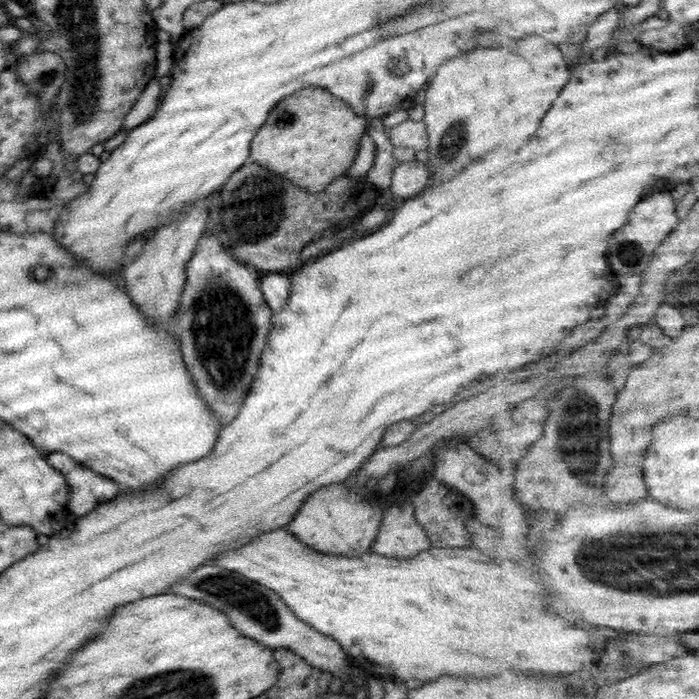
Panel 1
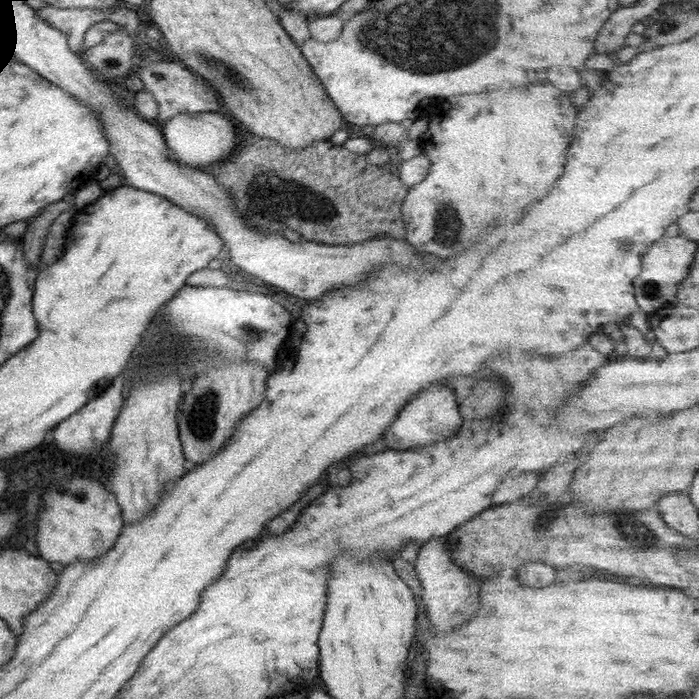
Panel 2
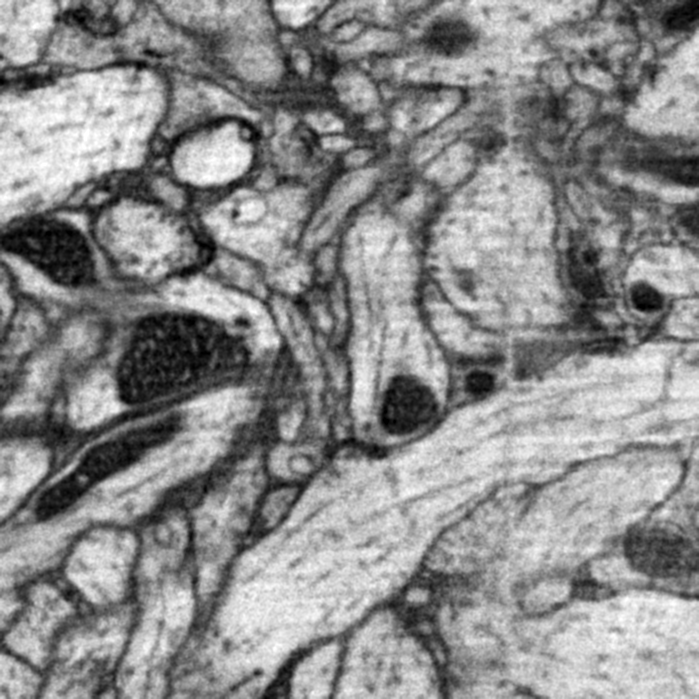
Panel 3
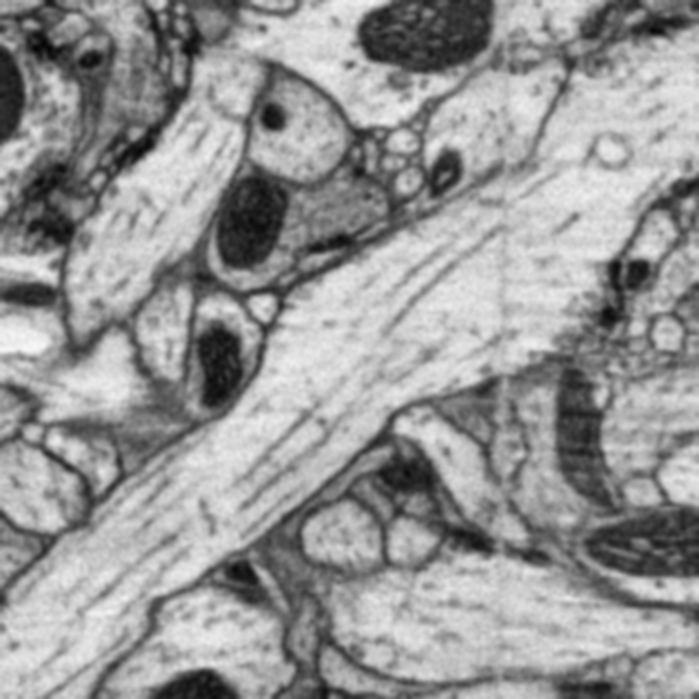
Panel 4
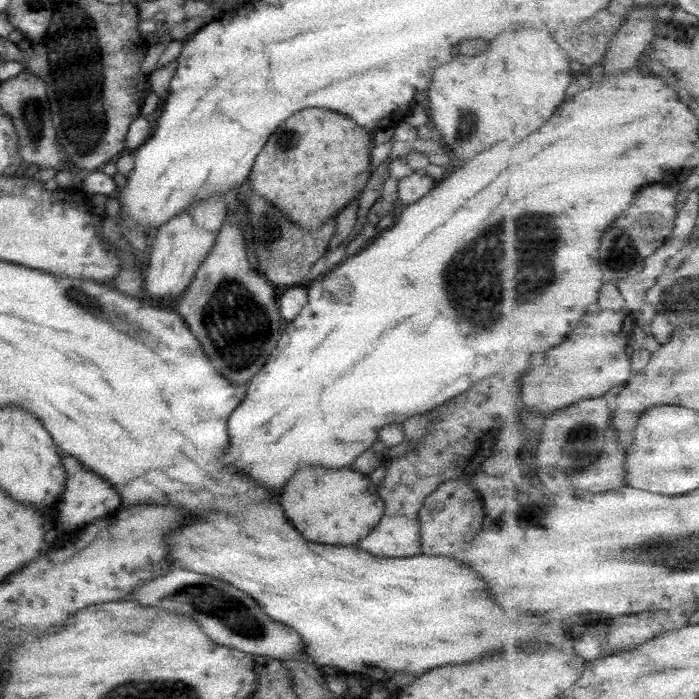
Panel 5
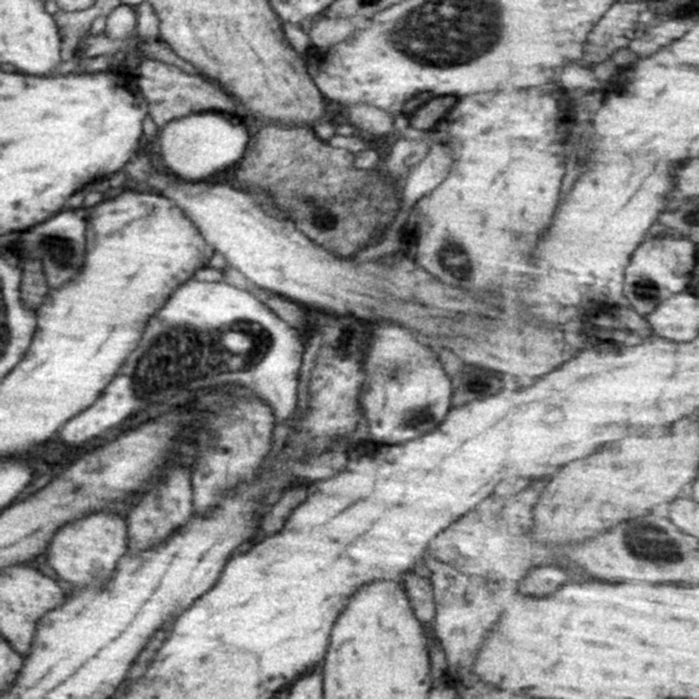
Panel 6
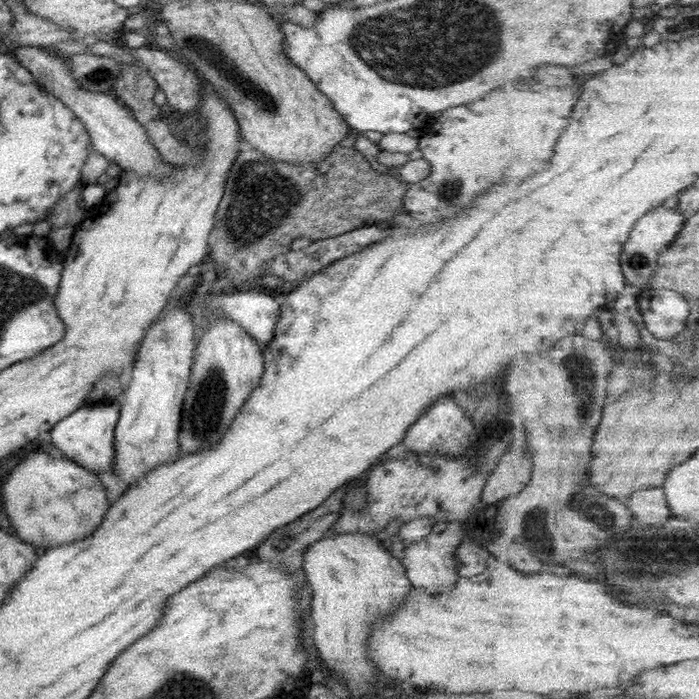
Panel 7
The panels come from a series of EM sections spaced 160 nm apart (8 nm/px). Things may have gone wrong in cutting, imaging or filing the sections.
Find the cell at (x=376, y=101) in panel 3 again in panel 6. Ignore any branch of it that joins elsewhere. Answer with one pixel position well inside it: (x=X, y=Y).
(x=373, y=120)

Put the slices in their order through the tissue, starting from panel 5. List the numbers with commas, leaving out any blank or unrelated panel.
5, 1, 4, 7, 2, 6, 3

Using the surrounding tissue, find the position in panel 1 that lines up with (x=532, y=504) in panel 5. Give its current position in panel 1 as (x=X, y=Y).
(x=529, y=503)

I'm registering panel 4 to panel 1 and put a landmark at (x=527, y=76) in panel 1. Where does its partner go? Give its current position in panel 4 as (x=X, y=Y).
(x=527, y=79)

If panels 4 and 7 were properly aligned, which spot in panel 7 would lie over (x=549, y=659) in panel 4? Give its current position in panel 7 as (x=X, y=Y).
(x=532, y=670)

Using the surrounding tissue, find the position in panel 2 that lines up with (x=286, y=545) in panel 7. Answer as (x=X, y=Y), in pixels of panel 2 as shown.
(x=287, y=538)

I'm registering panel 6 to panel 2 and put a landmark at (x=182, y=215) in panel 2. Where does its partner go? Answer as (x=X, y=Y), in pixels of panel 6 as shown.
(x=180, y=213)

